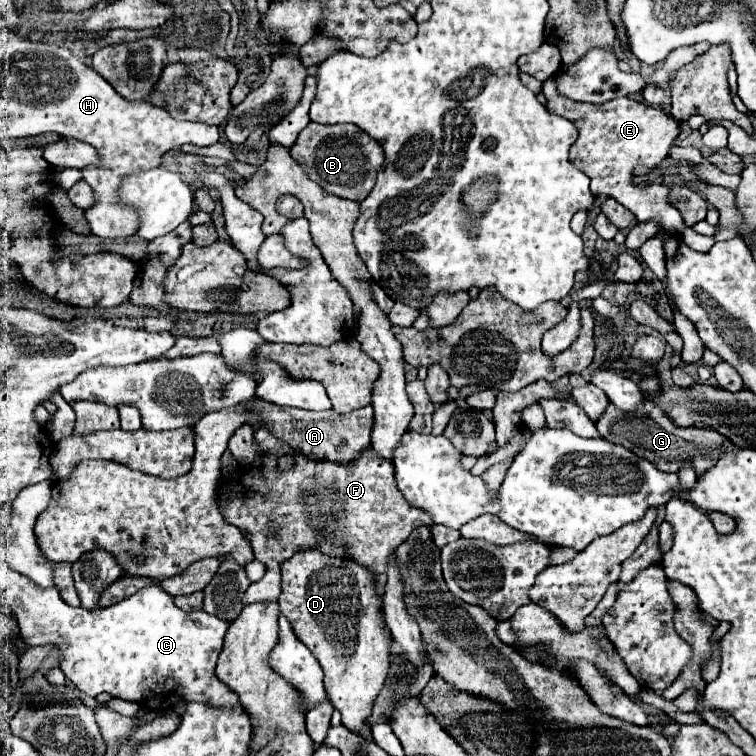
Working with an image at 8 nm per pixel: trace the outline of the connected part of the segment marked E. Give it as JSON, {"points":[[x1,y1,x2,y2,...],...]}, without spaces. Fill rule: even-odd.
{"points":[[552,78,544,82,542,90,546,96,546,110,550,110,550,114,568,118,578,128,578,138,570,148,570,160,592,180,592,194,616,198,622,206,630,208,640,222,658,218,668,234,682,234,684,222,679,210,667,201,669,190,665,185,653,185,650,188,632,186,632,170,636,166,656,166,662,162,662,158,666,158,668,148,678,134,678,122,674,122,662,110,656,110,644,102,636,102,634,98,616,98,602,106,570,102,570,98,556,94]]}

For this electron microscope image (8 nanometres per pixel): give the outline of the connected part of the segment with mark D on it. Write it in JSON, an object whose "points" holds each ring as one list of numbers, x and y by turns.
{"points":[[320,548,298,550,280,568,280,612,290,620,298,640,306,644,322,666,326,694,342,714,342,724,370,738,364,722,386,682,392,656,392,636,382,620,374,570,348,558,332,558]]}

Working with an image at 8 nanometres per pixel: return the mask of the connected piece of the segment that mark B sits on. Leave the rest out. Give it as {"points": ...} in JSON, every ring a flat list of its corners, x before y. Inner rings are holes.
{"points":[[310,122,298,134,298,140,290,148,290,154,310,176,310,180,318,182,326,192,354,202,362,202,370,194,376,182,376,174,384,162,380,144,354,124,324,126]]}

